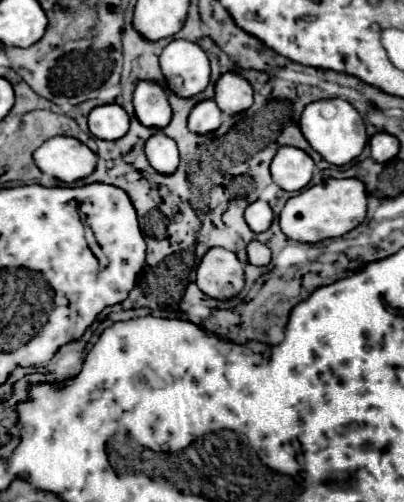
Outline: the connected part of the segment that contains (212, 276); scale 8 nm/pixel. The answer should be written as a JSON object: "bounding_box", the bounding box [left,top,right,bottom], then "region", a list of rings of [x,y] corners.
{"bounding_box":[196,247,244,301],"region":[[[214,247],[204,255],[196,283],[208,297],[226,301],[244,289],[244,267],[232,251]]]}

